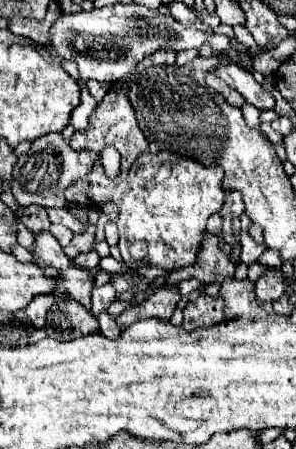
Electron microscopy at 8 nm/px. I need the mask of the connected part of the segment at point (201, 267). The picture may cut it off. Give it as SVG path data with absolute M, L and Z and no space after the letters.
M203 232L203 242L199 246L195 264L179 268L173 274L165 276L165 284L167 282L179 284L181 280L187 280L187 278L197 278L205 284L213 284L213 282L221 284L225 278L233 276L233 272L235 272L235 264L219 248L219 238L211 232Z

